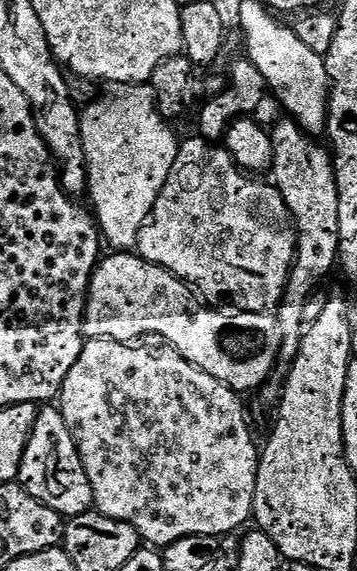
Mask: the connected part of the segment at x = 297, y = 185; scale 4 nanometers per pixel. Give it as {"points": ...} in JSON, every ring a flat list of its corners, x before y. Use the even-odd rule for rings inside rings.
{"points":[[282,117,282,120,272,127,272,134,274,136,272,182,284,197,290,215,294,219,294,227,298,230,294,267,290,270,282,301,276,308,278,323,285,332,282,337,281,358,293,361,298,356,300,342,298,334,306,323,304,317,306,300,323,286,322,279,329,277,330,270,333,272,338,262,340,193,336,189,331,152,325,146,322,148,315,136,303,131,301,125,289,117]]}

